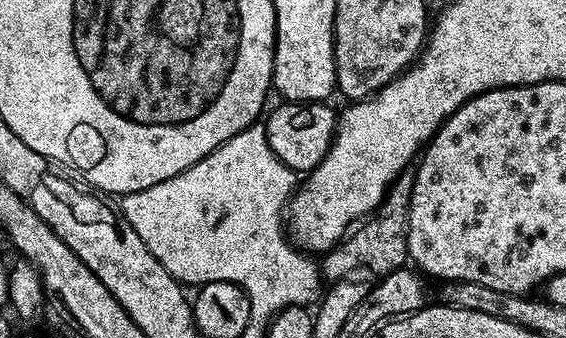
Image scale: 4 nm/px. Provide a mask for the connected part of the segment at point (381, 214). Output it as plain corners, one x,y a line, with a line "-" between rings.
410,177
396,178
379,209
358,227
360,230
356,229
350,236
344,237
336,249
328,250
322,255
321,274
324,279
350,279
354,275
351,273
361,269
362,266
367,270
372,270
375,276
392,274
394,270
404,269
405,263
408,261
407,217
411,203
411,183

